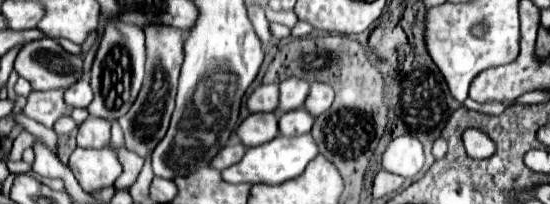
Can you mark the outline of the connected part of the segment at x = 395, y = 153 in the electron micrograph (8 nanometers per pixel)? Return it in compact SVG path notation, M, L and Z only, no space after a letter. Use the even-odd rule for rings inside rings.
M397 136L389 142L387 150L383 152L383 170L391 174L399 174L403 178L417 176L423 168L425 156L423 146L415 136Z

